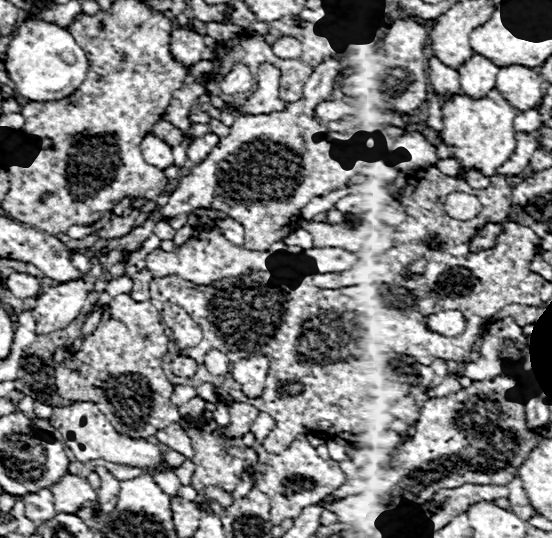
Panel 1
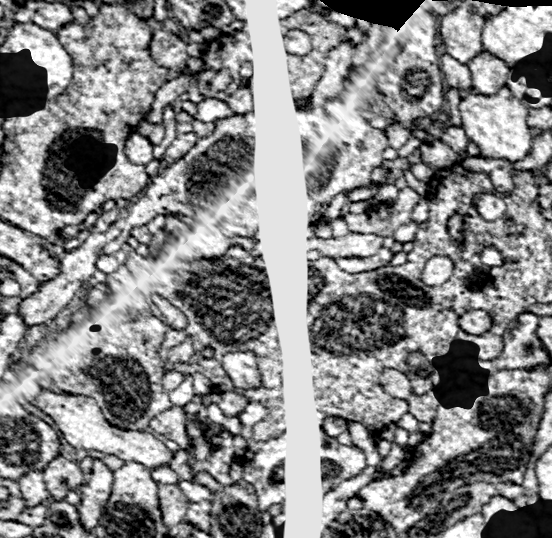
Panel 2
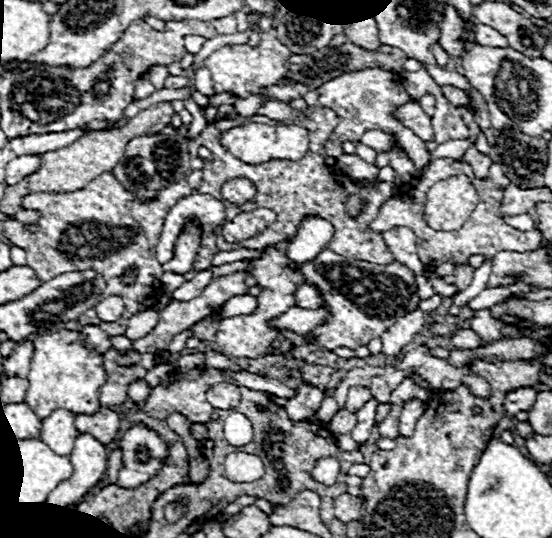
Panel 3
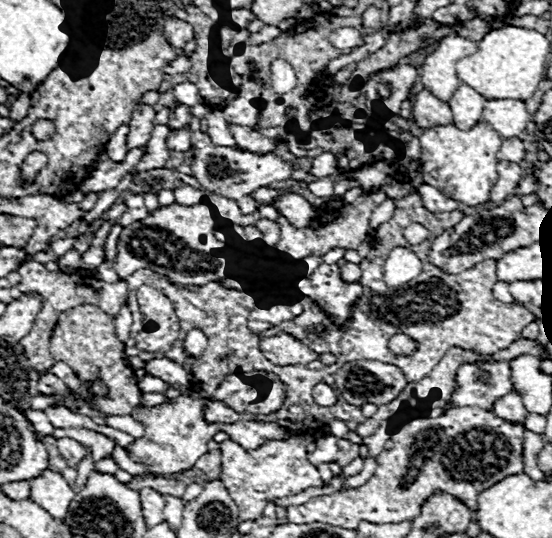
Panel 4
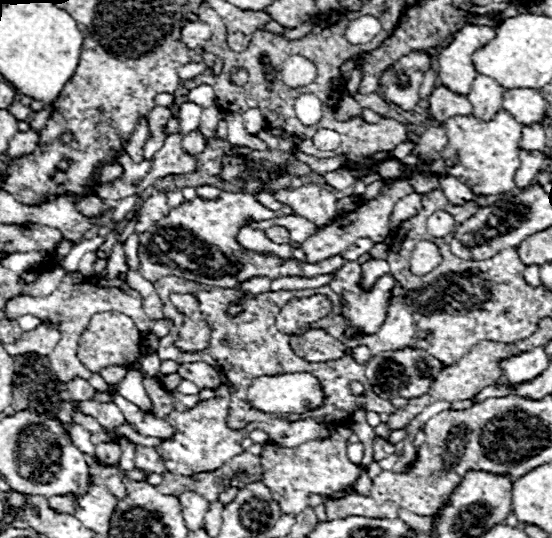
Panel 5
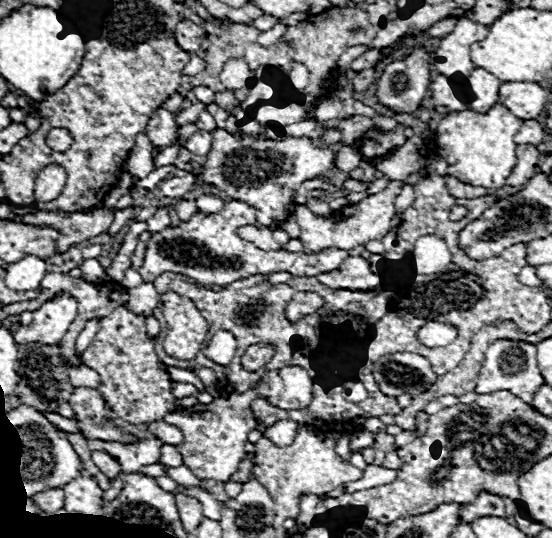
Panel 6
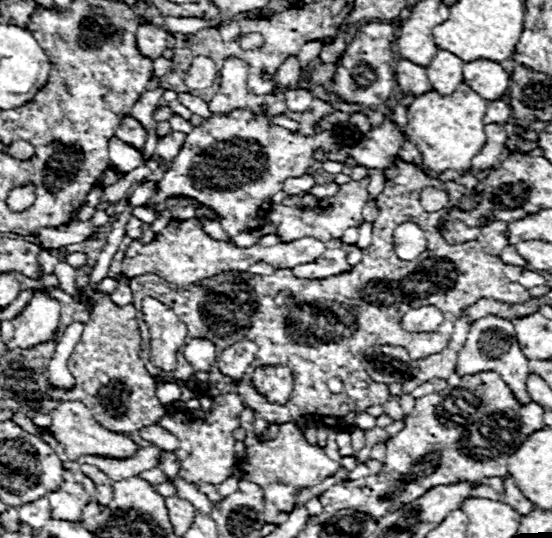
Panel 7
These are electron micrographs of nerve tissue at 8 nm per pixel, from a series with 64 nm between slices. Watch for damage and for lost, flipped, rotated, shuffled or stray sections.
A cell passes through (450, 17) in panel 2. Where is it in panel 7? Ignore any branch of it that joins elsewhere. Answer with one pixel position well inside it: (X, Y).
(417, 43)

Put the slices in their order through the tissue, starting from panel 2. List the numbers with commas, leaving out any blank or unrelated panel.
2, 1, 7, 6, 4, 5, 3

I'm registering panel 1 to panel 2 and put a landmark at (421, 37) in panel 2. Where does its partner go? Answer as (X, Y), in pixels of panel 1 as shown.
(404, 38)

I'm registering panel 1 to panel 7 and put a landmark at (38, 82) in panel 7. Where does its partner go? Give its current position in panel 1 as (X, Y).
(73, 78)

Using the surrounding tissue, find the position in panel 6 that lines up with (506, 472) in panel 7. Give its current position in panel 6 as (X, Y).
(515, 489)

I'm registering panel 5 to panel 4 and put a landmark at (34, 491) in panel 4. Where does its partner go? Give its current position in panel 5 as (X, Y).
(72, 501)

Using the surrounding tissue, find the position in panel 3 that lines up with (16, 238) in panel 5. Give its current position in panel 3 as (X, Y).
(535, 308)

